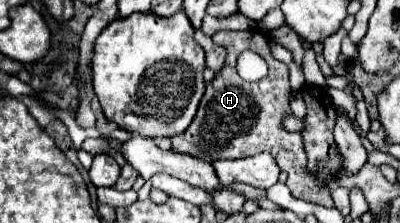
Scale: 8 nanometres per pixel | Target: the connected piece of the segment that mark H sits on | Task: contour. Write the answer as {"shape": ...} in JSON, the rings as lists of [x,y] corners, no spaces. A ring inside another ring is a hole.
{"shape":[[[221,30],[213,34],[213,40],[227,48],[227,60],[223,70],[207,82],[207,90],[195,114],[195,120],[187,128],[187,132],[173,136],[173,150],[191,154],[203,160],[219,160],[219,158],[247,158],[261,152],[269,152],[281,170],[289,174],[289,190],[295,198],[309,200],[321,206],[333,206],[334,202],[327,190],[327,186],[319,184],[307,172],[307,156],[303,150],[301,134],[289,134],[281,128],[283,112],[289,112],[289,70],[283,62],[271,56],[271,38],[261,30],[247,30],[247,32],[231,32]],[[253,50],[265,58],[269,64],[269,76],[261,82],[245,82],[237,74],[237,58],[241,52]]]}

